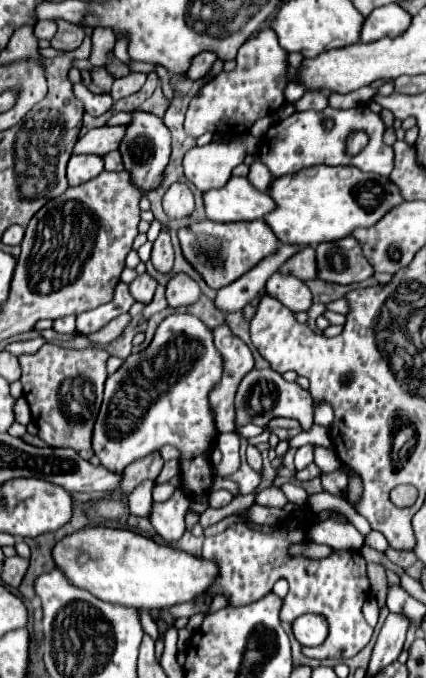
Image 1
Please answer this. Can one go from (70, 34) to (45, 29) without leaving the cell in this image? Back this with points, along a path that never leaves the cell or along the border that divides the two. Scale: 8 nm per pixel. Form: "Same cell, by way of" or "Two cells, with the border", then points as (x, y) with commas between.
Two cells, with the border (50, 40), (52, 40), (54, 38), (54, 35), (57, 33), (57, 23), (55, 22), (55, 20)

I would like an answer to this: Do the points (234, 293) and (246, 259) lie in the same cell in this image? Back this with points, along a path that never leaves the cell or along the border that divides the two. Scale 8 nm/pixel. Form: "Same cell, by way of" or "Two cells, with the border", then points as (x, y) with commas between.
Two cells, with the border (218, 290), (226, 285), (230, 285), (236, 279), (241, 279), (242, 275), (249, 274), (254, 267), (258, 266), (258, 263), (274, 255)

